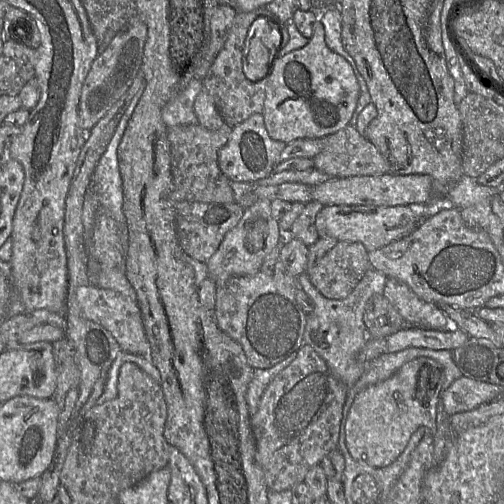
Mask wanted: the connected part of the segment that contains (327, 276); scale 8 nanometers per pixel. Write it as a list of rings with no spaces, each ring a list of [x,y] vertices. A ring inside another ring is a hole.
[[[338,241],[305,274],[324,297],[343,300],[353,292],[369,267],[368,252],[362,243]]]

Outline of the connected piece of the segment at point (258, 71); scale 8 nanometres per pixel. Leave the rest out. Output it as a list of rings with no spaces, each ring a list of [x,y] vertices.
[[[275,17],[256,18],[243,46],[242,67],[247,79],[257,82],[269,74],[280,43],[280,22]]]

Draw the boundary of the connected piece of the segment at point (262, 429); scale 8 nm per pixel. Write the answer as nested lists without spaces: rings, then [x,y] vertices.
[[[310,345],[300,347],[295,359],[272,379],[261,396],[257,412],[250,418],[256,442],[255,461],[264,472],[269,490],[292,490],[304,481],[310,468],[338,448],[347,393],[348,388],[332,375],[326,362]]]

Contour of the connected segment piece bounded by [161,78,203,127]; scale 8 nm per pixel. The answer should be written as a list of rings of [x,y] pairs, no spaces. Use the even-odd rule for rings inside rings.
[[[193,78],[188,85],[162,108],[162,120],[167,127],[198,124],[194,101],[203,89],[202,81]]]

